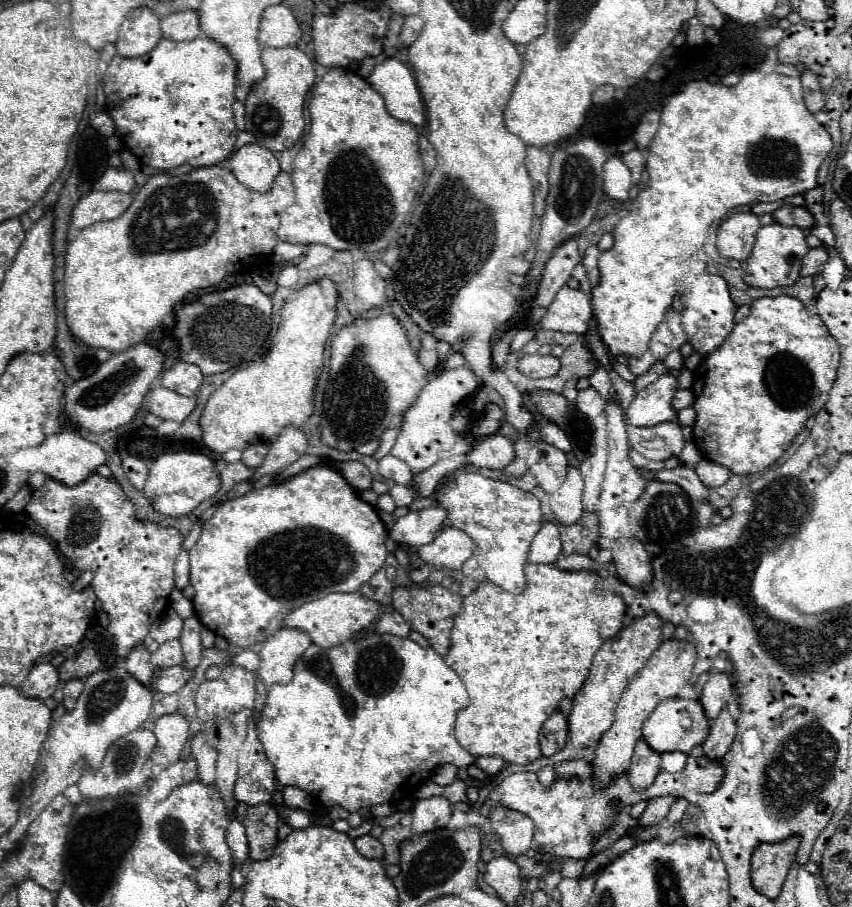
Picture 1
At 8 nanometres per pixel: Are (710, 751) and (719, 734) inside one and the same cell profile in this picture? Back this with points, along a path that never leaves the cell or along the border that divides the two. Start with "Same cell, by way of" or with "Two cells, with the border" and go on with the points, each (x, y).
Same cell, by way of (708, 748)

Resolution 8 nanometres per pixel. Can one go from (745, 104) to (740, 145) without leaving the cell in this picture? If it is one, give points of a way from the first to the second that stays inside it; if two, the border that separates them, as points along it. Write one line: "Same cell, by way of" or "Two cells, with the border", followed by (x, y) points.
Same cell, by way of (737, 125)

